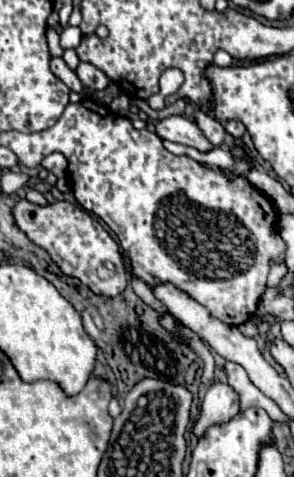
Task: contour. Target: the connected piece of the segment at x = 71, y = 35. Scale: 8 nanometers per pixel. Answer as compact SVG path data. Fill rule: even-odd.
M67 26L61 32L61 46L63 48L77 48L81 42L81 30L75 26Z

